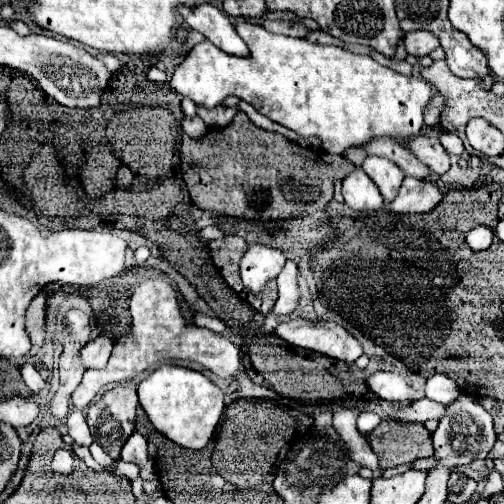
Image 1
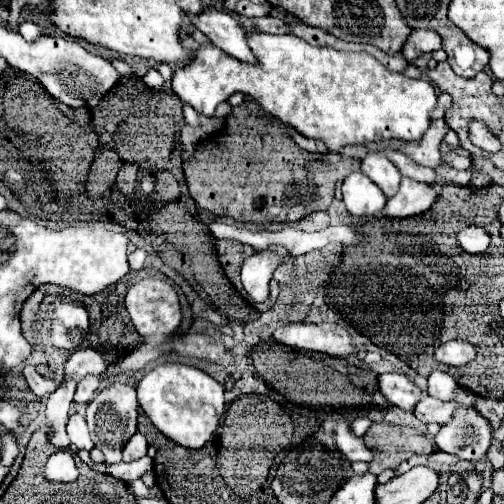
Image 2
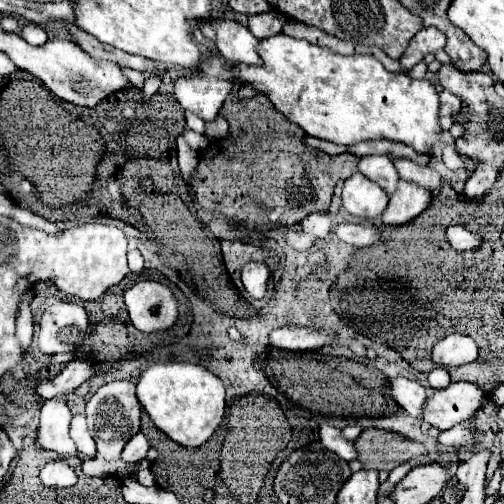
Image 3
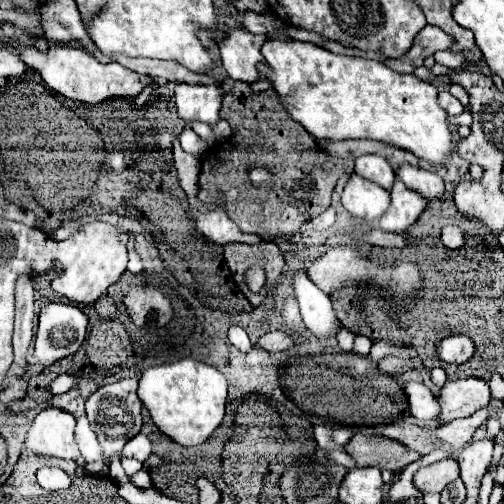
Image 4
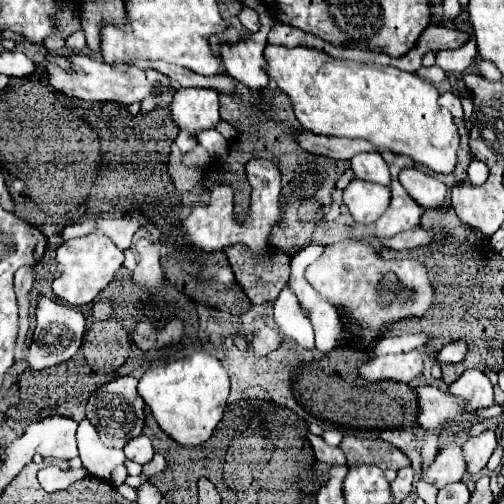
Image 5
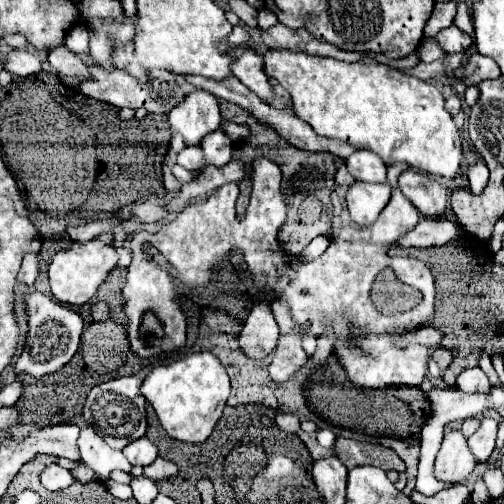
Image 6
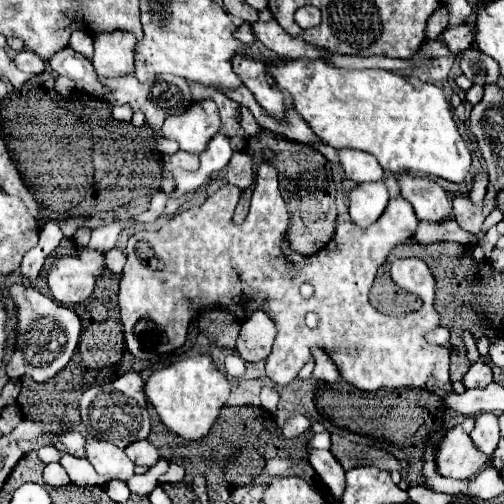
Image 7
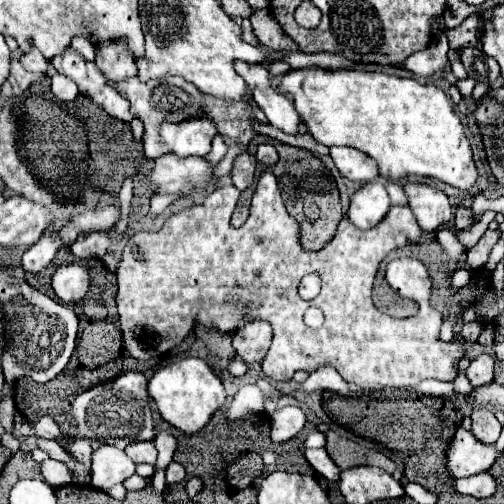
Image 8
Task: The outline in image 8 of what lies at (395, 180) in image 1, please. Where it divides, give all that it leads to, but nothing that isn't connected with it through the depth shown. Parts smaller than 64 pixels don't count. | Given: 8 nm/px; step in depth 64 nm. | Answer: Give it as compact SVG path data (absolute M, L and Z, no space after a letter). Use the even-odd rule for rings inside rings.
M332 146L330 148L330 156L336 164L336 168L340 170L340 174L348 180L354 180L354 182L370 182L378 176L376 172L376 162L356 150L356 148L348 148L348 146Z

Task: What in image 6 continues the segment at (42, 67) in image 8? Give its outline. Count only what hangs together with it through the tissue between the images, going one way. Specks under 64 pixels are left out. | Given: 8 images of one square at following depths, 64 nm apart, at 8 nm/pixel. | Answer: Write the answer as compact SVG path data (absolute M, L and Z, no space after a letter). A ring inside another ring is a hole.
M12 50L4 60L4 68L10 72L16 72L18 76L30 76L40 72L42 64L38 56L30 50Z

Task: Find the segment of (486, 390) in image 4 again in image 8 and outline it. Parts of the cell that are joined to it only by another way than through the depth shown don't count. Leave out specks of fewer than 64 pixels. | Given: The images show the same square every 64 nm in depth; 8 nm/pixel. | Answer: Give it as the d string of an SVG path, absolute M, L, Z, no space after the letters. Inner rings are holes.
M484 350L478 358L474 358L466 370L470 384L478 384L478 386L490 384L494 378L494 362L496 362L494 354L488 350Z

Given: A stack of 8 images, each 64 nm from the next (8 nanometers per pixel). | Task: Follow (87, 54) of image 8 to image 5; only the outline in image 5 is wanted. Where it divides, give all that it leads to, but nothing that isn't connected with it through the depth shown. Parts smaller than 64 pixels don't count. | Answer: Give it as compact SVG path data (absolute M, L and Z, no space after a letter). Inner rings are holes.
M82 28L68 36L66 48L68 48L70 52L78 52L78 54L80 54L80 52L86 52L86 36L84 36L84 30L82 30Z

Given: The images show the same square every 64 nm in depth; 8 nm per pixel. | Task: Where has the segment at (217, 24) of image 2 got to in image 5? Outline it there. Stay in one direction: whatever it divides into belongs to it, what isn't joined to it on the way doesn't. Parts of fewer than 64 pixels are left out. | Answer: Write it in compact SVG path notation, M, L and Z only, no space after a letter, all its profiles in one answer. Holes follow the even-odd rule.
M266 12L259 14L259 21L259 31L250 38L242 38L238 44L222 44L222 60L226 72L250 90L264 90L268 84L268 74L264 70L266 60L262 52L266 48L266 34L275 21Z

